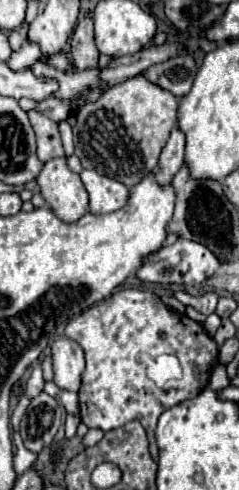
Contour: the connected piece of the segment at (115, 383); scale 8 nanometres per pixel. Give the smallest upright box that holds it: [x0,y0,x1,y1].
[64,288,218,460]

